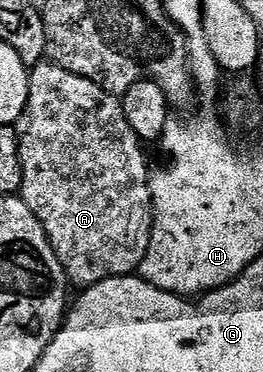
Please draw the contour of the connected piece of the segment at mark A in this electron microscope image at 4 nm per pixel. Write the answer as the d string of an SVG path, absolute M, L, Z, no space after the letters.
M53 62L38 64L29 69L29 74L28 102L16 125L18 153L22 163L22 187L20 189L22 201L26 203L28 210L32 210L32 214L40 222L43 231L46 232L48 242L56 254L60 266L66 272L67 281L73 287L75 284L78 290L85 290L108 278L135 275L141 269L142 259L150 245L150 235L154 225L154 201L150 198L151 173L146 172L146 156L142 153L144 144L128 124L122 109L121 99L115 93L105 92L100 86L96 86L96 82L92 82L88 78L80 78L80 74L72 74Z

